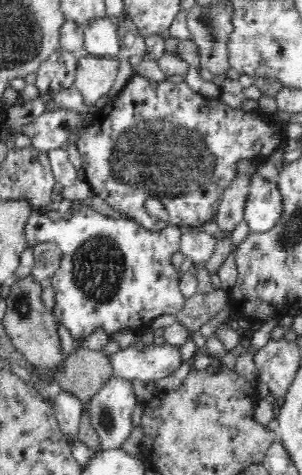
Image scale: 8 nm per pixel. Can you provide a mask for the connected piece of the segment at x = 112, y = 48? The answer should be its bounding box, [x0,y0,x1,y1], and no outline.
[81,18,120,57]

